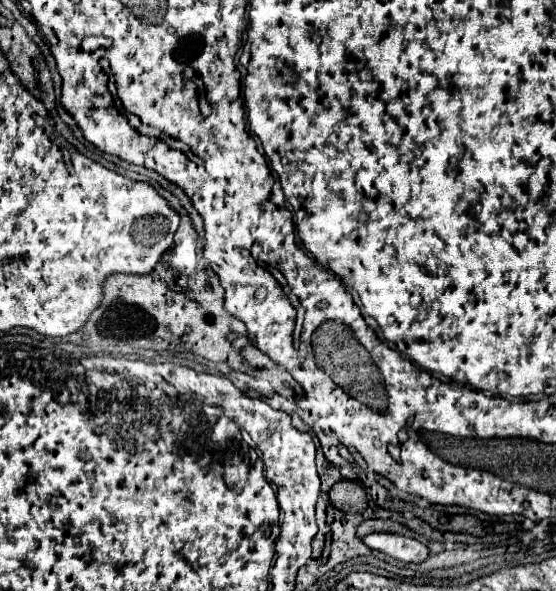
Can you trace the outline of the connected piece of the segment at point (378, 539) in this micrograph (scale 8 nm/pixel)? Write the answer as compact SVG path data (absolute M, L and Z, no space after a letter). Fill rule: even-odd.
M374 532L374 534L368 534L362 540L364 540L364 544L368 548L382 550L388 556L394 556L394 558L398 558L402 562L422 562L428 556L428 548L422 542L418 542L414 538L398 536L398 534Z

